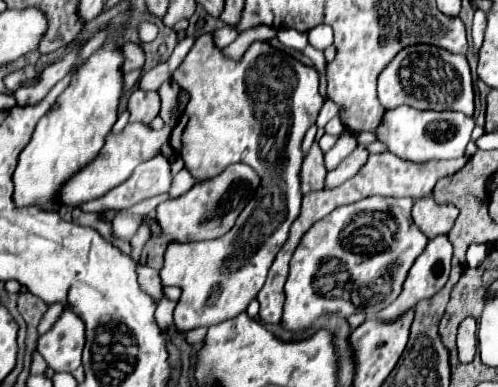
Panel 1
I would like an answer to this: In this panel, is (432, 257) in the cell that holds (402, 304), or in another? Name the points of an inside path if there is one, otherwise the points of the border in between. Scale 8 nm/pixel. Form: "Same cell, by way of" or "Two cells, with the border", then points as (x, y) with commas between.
Same cell, by way of (416, 280)

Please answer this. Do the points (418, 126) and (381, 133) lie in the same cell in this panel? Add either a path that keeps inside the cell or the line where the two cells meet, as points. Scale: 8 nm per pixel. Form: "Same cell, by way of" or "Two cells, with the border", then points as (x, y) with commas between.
Same cell, by way of (400, 135)

